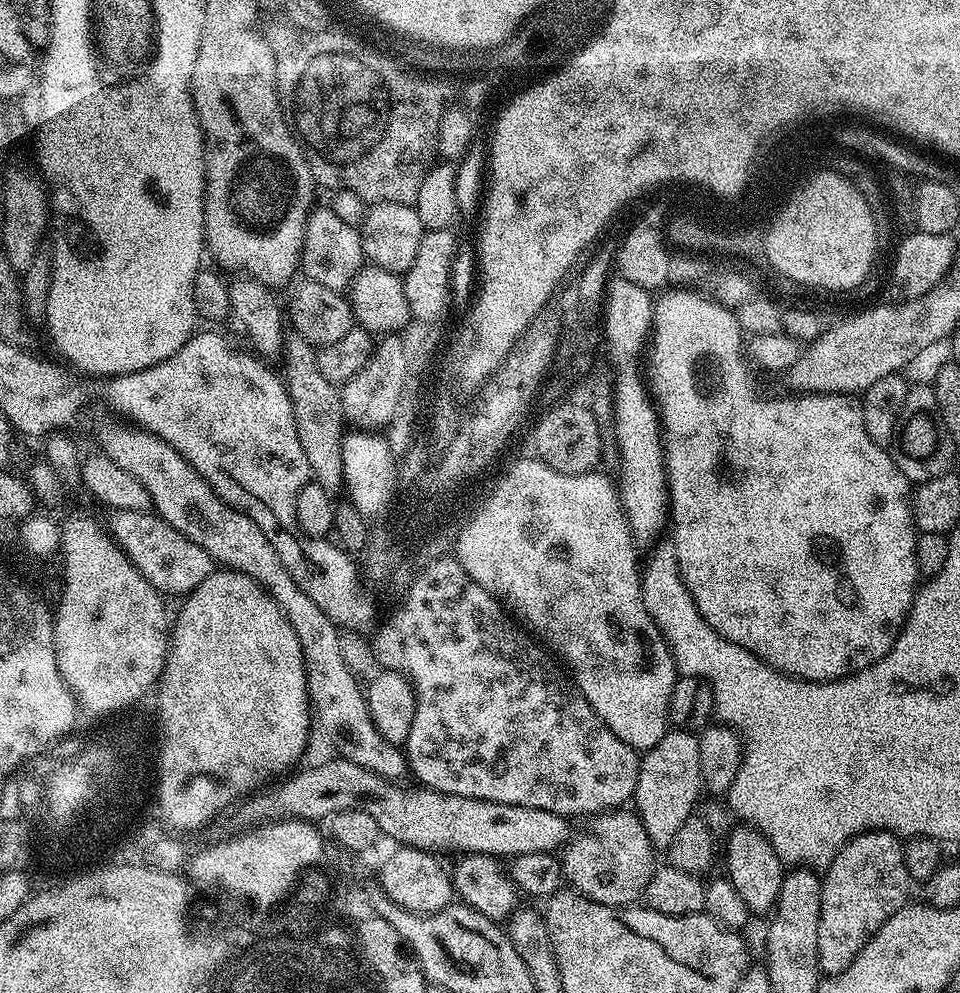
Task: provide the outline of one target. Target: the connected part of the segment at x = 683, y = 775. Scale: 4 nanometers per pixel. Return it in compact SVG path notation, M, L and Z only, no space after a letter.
M669 730L654 747L640 756L640 773L636 783L634 811L650 838L653 849L666 850L674 842L682 822L697 811L696 799L702 793L700 763L698 762L699 735L694 732Z

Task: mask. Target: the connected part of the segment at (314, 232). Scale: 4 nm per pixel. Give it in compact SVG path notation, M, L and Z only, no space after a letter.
M331 206L313 207L306 222L306 238L300 251L300 268L309 281L326 286L330 290L343 293L352 283L353 277L365 267L366 257L360 229L355 224L342 222L338 214L334 214Z

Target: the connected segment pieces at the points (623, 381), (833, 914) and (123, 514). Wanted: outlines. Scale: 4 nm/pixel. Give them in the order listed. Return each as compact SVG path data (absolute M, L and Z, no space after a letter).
M619 278L607 285L606 307L602 312L602 340L612 359L612 368L616 371L612 380L612 401L616 411L612 424L616 428L616 448L620 451L618 491L632 535L640 542L655 541L670 520L668 474L664 466L660 417L642 375L642 357L652 334L653 307L654 300L647 288L634 286L634 282Z
M861 832L837 852L828 863L820 886L818 958L825 977L846 970L886 918L909 903L908 887L901 837L890 832Z
M111 510L107 515L108 535L126 553L132 565L161 594L183 598L202 582L206 582L206 578L214 570L214 561L210 558L210 554L206 554L202 546L190 542L186 534L178 534L178 530L174 530L174 526L170 526L164 519L157 516L155 511Z

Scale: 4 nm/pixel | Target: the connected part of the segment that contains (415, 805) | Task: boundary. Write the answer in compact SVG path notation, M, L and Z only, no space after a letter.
M335 759L324 760L313 768L301 767L292 774L297 776L289 775L284 778L289 780L282 781L277 788L269 792L260 790L243 797L235 805L237 822L244 824L240 826L263 826L281 818L320 822L323 816L324 819L331 818L342 810L366 810L366 814L378 822L381 833L387 839L389 836L397 840L397 845L422 848L433 854L445 854L448 851L455 854L480 852L483 856L497 858L555 853L563 849L570 839L569 817L559 816L550 810L447 796L423 786L403 788L403 783L382 778L354 762Z

